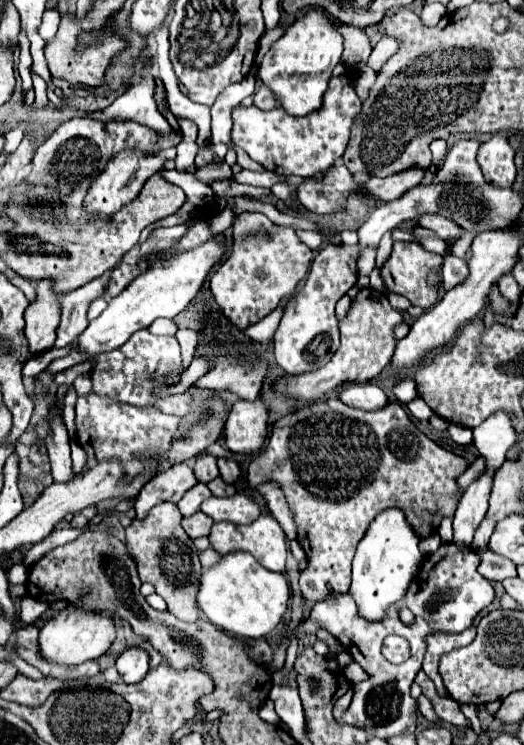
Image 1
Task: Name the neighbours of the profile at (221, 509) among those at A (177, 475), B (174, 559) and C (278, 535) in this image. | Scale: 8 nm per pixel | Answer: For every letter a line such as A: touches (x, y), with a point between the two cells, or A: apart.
A: apart
B: apart
C: touches (237, 523)

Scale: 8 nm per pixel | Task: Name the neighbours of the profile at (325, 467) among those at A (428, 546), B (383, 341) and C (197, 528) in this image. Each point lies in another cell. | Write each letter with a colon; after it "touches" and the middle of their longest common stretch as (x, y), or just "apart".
A: touches (428, 535)
B: touches (318, 398)
C: apart

